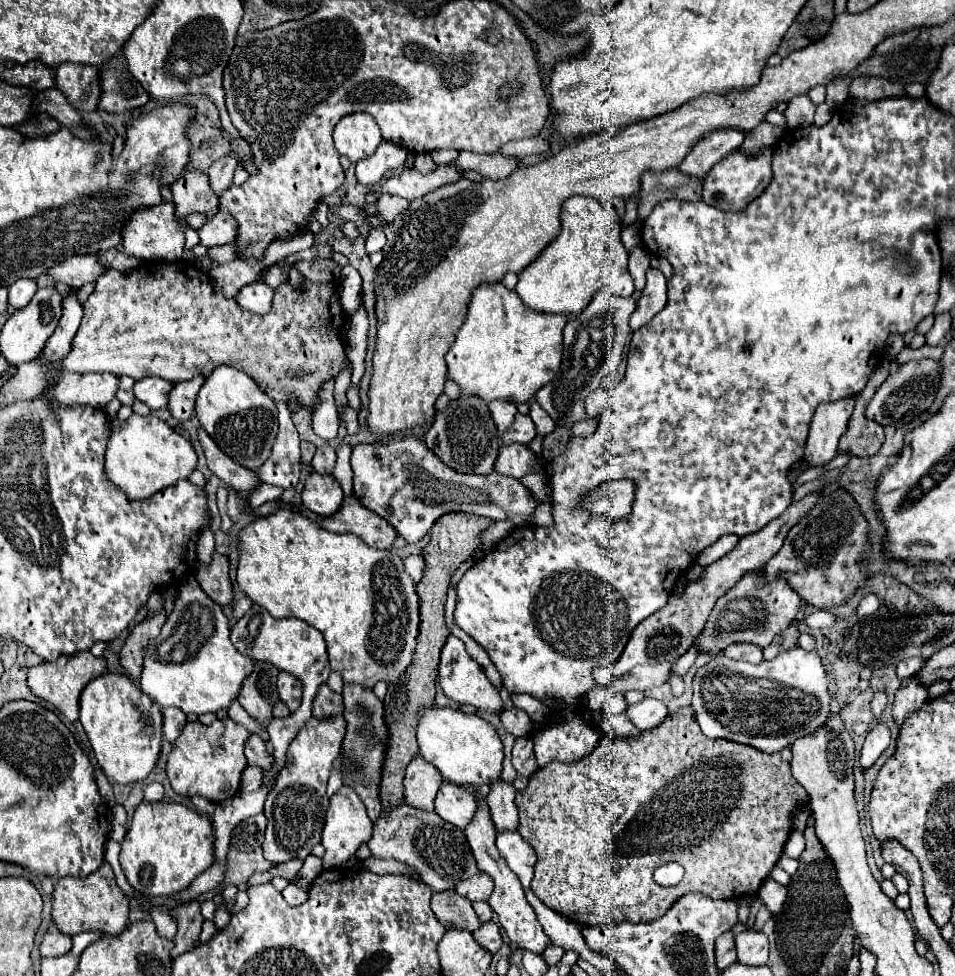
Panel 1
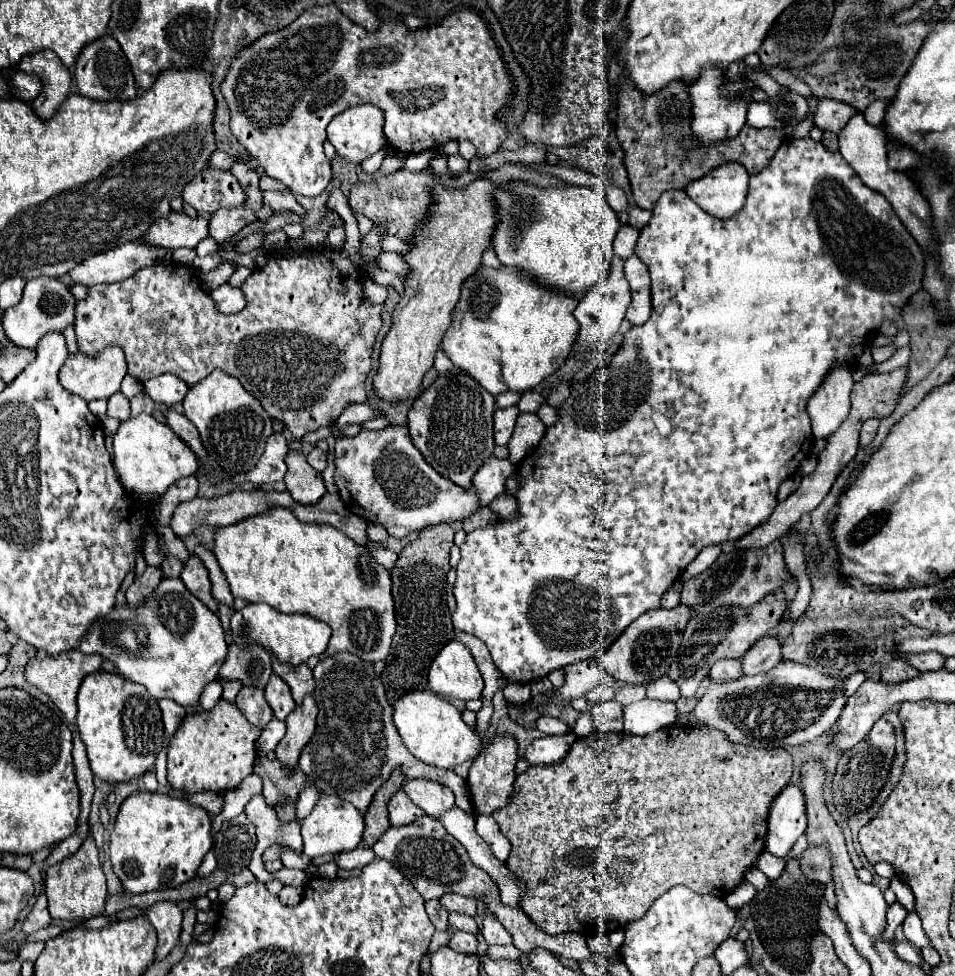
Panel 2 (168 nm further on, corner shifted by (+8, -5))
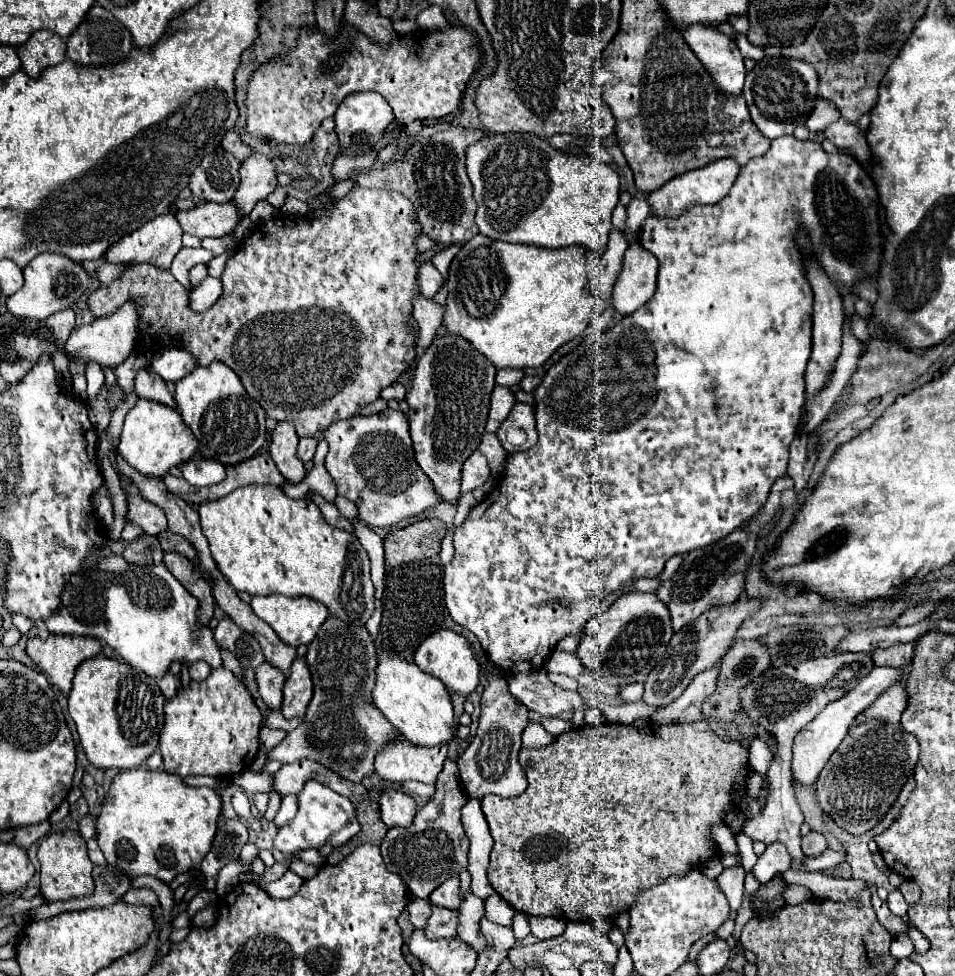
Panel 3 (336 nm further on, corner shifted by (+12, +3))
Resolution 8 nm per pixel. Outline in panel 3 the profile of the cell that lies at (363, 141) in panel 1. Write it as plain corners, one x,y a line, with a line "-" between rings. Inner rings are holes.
357,92
347,96
337,112
335,112
335,134
339,138
341,150
353,150
357,146
361,148
373,148
385,134
385,128
393,122
393,112
383,96
377,92

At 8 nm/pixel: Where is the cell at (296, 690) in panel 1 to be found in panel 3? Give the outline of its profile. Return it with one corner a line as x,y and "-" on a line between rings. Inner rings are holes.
263,662
255,670
255,682
257,682
257,688
259,688
259,694
261,694
263,702
271,710
279,710
281,708
281,700
283,700
285,674
279,668
271,666
269,662

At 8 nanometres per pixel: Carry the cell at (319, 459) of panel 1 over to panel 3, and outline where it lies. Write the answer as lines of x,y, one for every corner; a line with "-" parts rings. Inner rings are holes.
301,438
301,442
299,442
299,458
303,462
309,462
315,456
315,446
317,446
315,438

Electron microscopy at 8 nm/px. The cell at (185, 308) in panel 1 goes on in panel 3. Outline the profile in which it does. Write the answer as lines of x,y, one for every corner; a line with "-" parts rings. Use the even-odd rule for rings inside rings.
353,186
351,192
345,198
337,200
335,208
329,210
327,216
323,216
321,220
275,216
273,220
257,224
251,230
249,238
245,238
245,242
241,244
239,252
227,262
223,278
221,278
225,282
225,292
219,298
219,302
207,312
193,312
189,308
189,290
185,286
181,286
169,270
157,268
151,264
129,264
125,268
125,272
117,280
113,280
109,286
97,288
87,294
87,308
93,314
93,320
97,320
99,316
111,316
113,312
117,312
117,308
121,304
133,302
137,306
137,314
139,314
137,346
141,346
147,352
149,350
153,352
153,346
157,350
161,350
165,346
179,346
179,348
191,352
191,356
195,356
199,366
207,366
211,362
227,364
241,378
247,394
263,406
263,410
267,412
269,418
273,418
277,422
291,422
301,438
315,436
317,432
325,430
331,422
341,420
341,418
351,418
351,416
355,416
355,412
361,406
375,402
379,398
379,390
393,384
401,376
401,372
405,372
407,366
415,360
417,352
413,350
413,334
409,330
405,330
405,320
407,320
407,314
411,312
411,298
415,294
419,294
417,282
415,282
417,268
413,264
413,258
417,256
417,250
413,246
413,236
417,236
417,234
419,234
419,224
417,224
415,208
407,198
403,198
399,192
369,190
369,188
-
169,338
179,338
181,344
169,344

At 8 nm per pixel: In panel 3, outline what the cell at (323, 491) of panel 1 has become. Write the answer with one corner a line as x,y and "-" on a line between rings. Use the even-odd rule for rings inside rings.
279,422
271,434
269,454
271,454
273,462
277,464
279,472
283,474
283,478
291,484
299,484
307,476
305,464
297,456
297,446
299,446
299,436
297,436
293,424

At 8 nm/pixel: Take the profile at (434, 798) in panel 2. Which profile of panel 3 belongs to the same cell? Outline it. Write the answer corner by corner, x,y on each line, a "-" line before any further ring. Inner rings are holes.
407,740
389,744
375,760
377,774
389,782
417,780
423,784
435,784
447,760
447,744
435,748
415,746

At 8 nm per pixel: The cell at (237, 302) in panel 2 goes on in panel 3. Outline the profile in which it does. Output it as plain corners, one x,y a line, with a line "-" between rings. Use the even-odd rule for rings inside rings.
205,278
199,286
195,286
191,290
189,304
191,304
191,308
195,312
205,312
205,310
209,310
221,298
221,292
223,292
221,280
217,280
217,278

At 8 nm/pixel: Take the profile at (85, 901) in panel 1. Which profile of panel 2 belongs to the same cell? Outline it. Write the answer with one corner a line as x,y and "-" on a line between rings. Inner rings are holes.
87,838
81,844
81,848
69,858
47,868
45,896
49,902
49,914
53,918
77,920
77,918
93,918
103,912
105,898
107,898
107,884
105,884
105,874
101,870
99,852
93,838

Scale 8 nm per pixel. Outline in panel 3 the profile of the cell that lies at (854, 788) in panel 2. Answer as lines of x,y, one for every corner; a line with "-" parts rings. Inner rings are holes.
899,682
893,688
889,688
883,696
879,696
865,712
861,712
855,718
855,722
849,728
849,734
845,736
837,752
829,758
829,762
821,770
821,776
815,782
817,800
821,808
837,822
837,826
845,828
851,834
869,832
879,822
879,818
889,810
899,790
903,788
907,778
913,774
919,746
917,746
915,736
907,734
901,726
901,712
905,710
905,706
907,706
907,692
905,692
905,686

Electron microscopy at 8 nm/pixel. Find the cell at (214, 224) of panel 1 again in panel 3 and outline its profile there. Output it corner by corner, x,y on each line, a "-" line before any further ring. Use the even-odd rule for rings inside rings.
253,152
241,162
239,176
241,182
233,196
233,204
237,206
241,216
249,216
253,206
275,190
275,166
267,156

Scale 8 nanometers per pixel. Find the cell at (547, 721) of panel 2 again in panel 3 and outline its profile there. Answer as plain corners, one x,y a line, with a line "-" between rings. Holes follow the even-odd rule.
487,676
487,686
481,696
483,712
479,720
477,734
463,756
457,760
461,782
469,798
481,800
487,794
495,794
501,798
519,796
527,788
525,772
517,762
521,750
521,734
529,720
529,708
521,704
507,688
503,676

